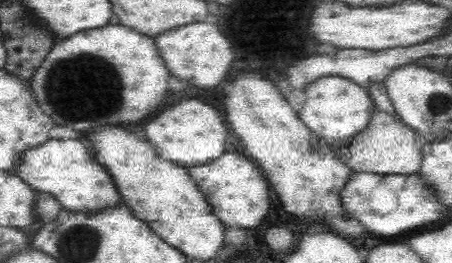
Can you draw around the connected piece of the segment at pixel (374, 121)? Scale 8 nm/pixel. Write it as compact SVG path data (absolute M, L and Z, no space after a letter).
M375 110L370 116L368 125L362 131L350 137L350 157L352 157L349 166L353 170L378 172L384 175L412 175L420 167L422 161L421 140L418 134L410 129L404 122L384 111Z

